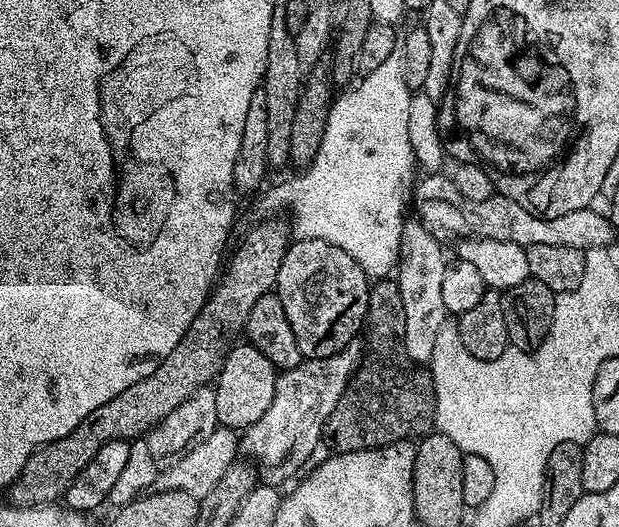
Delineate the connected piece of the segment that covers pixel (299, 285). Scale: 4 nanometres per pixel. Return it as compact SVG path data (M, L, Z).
M321 238L292 239L285 250L285 258L281 258L281 270L277 270L277 282L273 289L281 298L281 306L285 306L285 318L289 318L289 326L293 326L293 338L297 338L297 346L304 360L324 360L349 346L360 335L367 318L371 284L361 270L361 266L341 246L333 246L329 242L321 242Z

